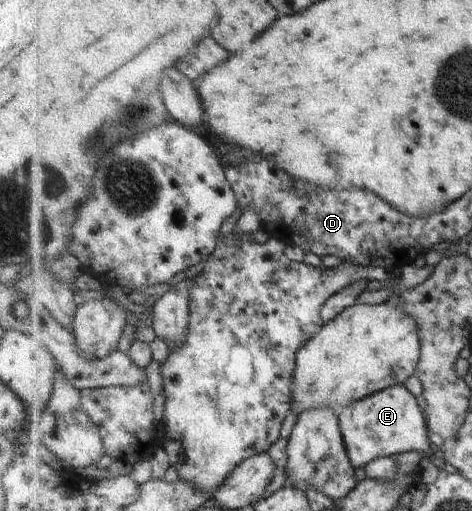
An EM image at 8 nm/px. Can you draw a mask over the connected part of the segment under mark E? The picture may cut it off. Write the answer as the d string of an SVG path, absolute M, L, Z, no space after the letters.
M404 385L384 389L380 393L361 399L343 410L338 410L341 431L354 468L365 468L369 462L384 457L420 451L430 453L429 423L425 411L420 410L416 396Z

